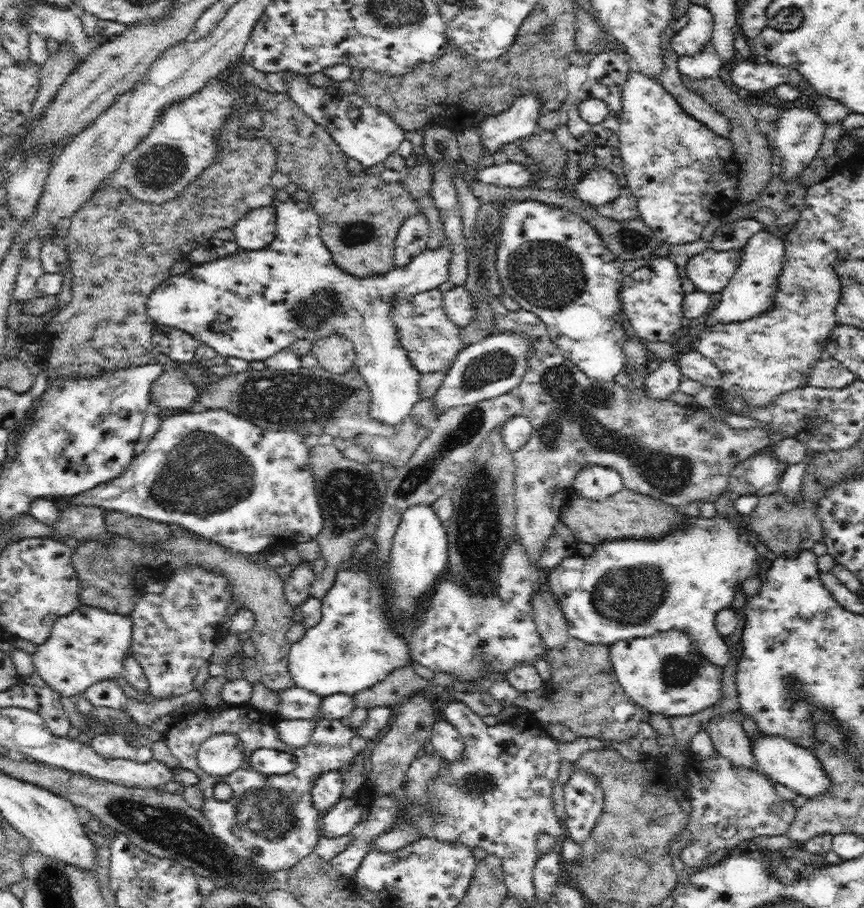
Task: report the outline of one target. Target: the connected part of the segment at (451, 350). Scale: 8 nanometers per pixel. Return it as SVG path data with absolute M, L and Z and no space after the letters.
M437 288L424 290L412 299L397 301L391 311L391 318L396 325L396 335L400 345L408 351L408 357L414 368L421 374L432 373L449 368L455 358L462 353L462 327L448 319L444 311L444 294Z

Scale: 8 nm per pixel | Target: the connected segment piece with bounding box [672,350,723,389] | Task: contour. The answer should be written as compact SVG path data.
M696 350L680 353L677 357L672 357L674 363L679 366L681 375L686 379L700 382L704 387L714 387L719 389L723 384L723 374L715 366L712 359Z

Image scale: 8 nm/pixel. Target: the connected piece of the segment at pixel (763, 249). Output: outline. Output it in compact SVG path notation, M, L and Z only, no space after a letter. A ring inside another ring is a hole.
M761 233L753 235L743 248L742 258L728 285L721 290L721 302L709 313L706 326L718 323L730 324L742 322L762 316L770 311L776 302L776 289L778 278L786 262L786 245L784 238Z

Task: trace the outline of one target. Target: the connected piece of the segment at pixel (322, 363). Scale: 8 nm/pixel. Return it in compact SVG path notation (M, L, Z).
M339 334L313 341L311 351L319 366L334 374L347 374L357 359L352 342Z

